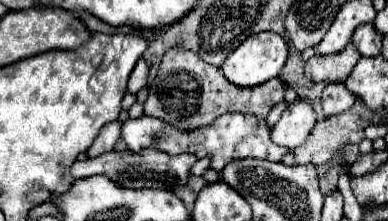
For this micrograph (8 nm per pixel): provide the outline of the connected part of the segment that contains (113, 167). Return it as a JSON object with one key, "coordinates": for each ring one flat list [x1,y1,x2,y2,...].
{"coordinates":[[146,149,140,153,130,153,130,151,122,151,122,153,108,153,108,155,100,155,94,159,84,159,84,161,76,161,70,167,70,175,74,175,74,179,82,179,82,177,92,177,92,175,106,175,110,179,114,179,114,183,118,183,118,187,128,187,128,189,166,189,166,191,174,191,176,187,186,185,188,177,190,177,190,169,192,165,198,161,196,155,168,155,156,149]]}

